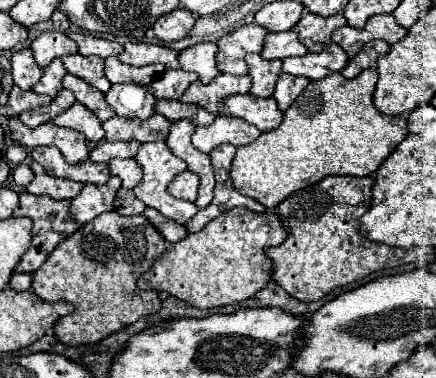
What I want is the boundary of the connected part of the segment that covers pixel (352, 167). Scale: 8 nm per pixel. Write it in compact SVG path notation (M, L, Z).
M369 68L363 70L357 78L347 80L339 72L309 82L309 86L301 92L301 96L291 104L291 108L285 112L283 122L279 128L261 132L261 136L247 144L237 148L237 156L233 158L231 166L231 182L237 192L243 196L251 196L253 200L261 202L267 208L277 208L285 198L289 198L293 192L307 188L325 176L371 176L377 172L377 168L385 162L385 158L395 150L395 146L407 136L407 116L385 116L373 106L373 90L377 84L377 70Z

